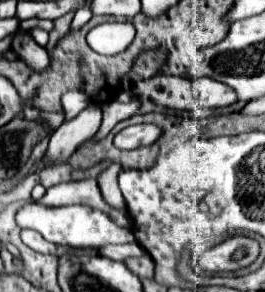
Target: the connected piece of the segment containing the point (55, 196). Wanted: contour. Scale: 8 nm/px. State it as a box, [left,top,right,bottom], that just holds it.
[40,178,130,228]

